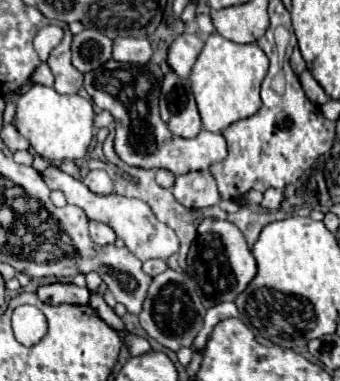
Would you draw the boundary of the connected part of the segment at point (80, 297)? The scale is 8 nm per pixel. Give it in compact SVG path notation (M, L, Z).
M54 282L54 284L44 284L38 288L38 296L42 302L46 304L86 304L88 302L88 288L80 288L72 282L62 284L62 282Z

